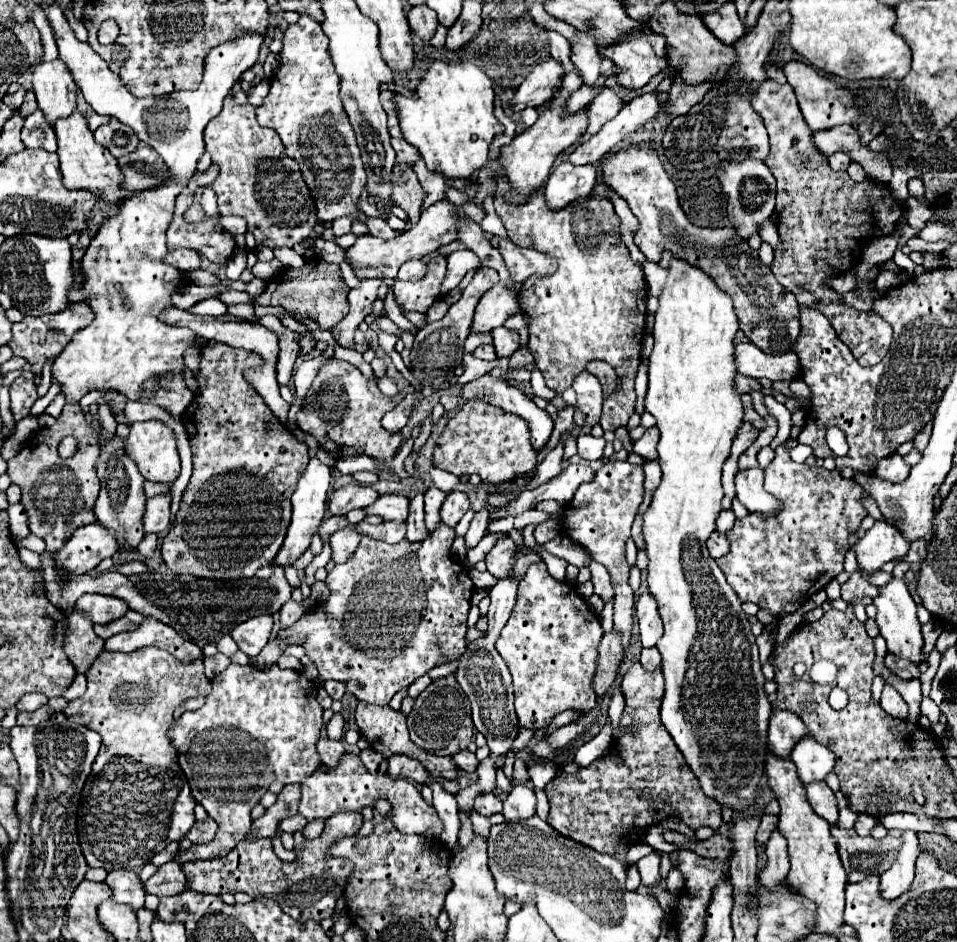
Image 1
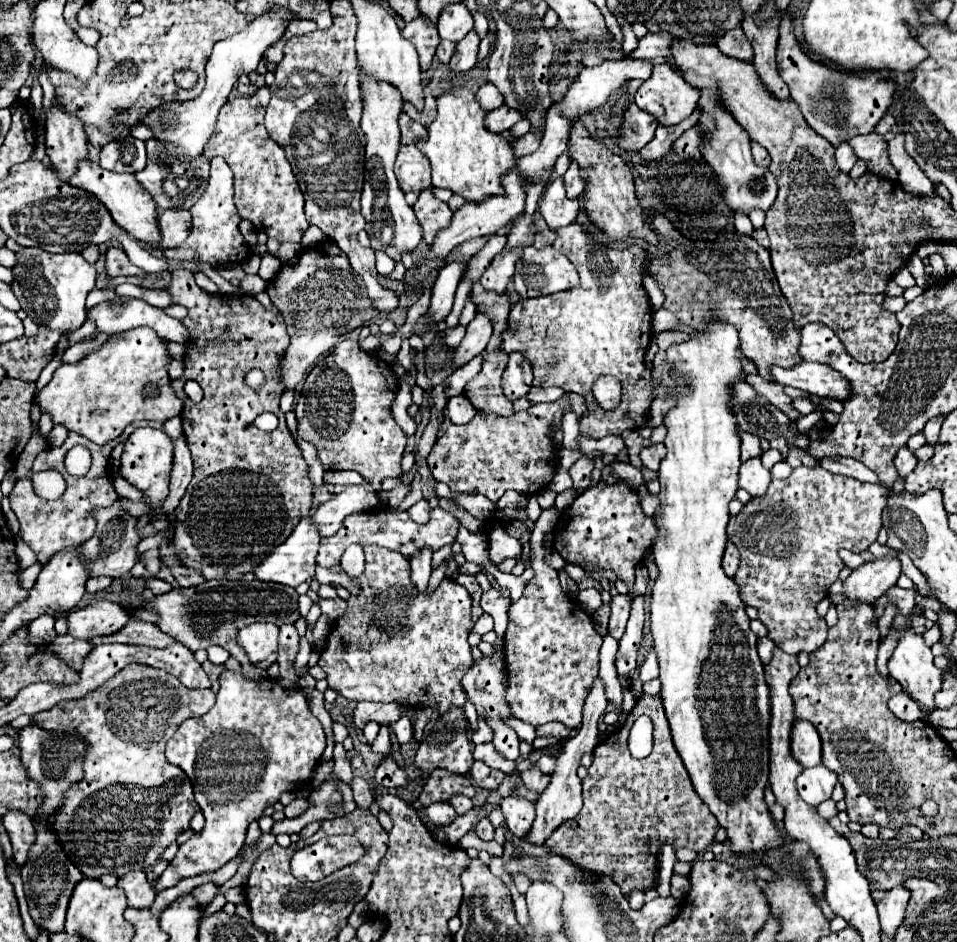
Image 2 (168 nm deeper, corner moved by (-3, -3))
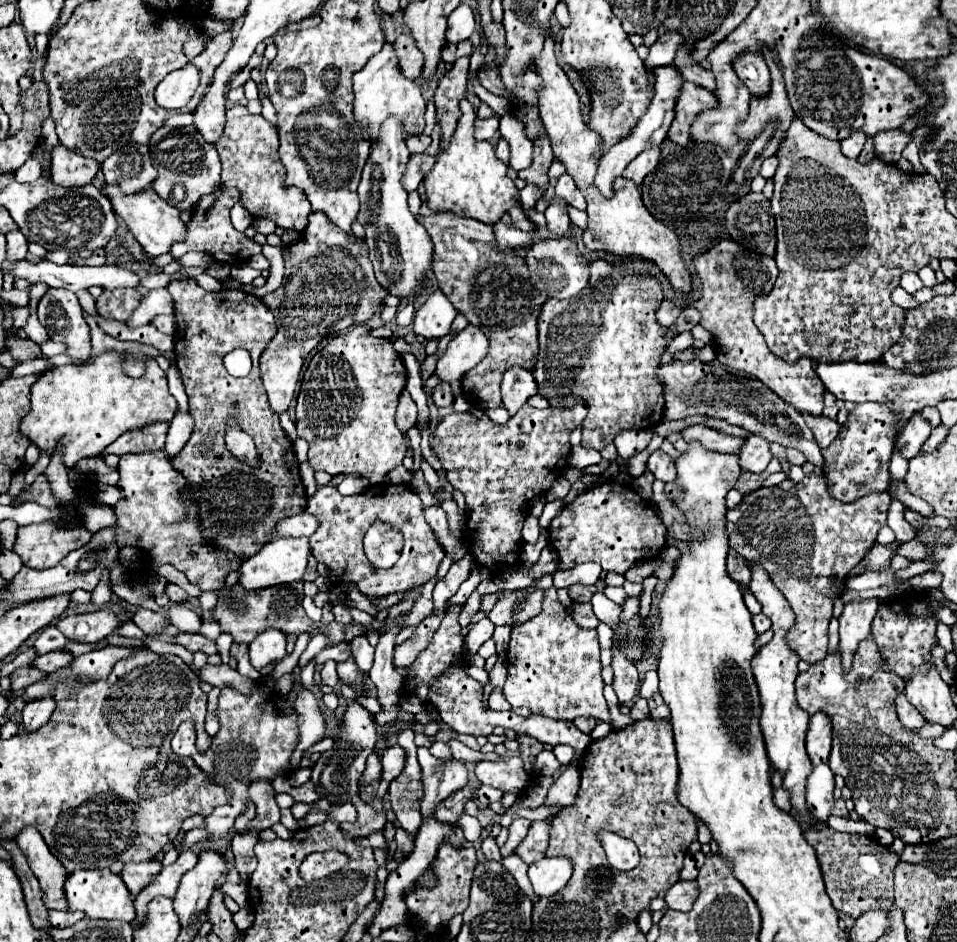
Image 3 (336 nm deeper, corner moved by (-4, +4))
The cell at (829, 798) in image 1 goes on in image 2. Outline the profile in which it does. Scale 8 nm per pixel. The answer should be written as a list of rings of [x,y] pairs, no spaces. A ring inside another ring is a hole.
[[[829,799],[827,802],[823,802],[823,804],[819,804],[817,806],[817,812],[825,818],[825,820],[831,820],[833,816],[837,816],[837,804],[835,804],[835,800]]]

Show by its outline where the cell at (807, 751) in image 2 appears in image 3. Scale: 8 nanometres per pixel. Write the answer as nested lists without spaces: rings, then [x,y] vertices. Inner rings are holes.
[[[824,713],[810,715],[808,731],[806,731],[806,751],[810,755],[812,765],[828,761],[832,743],[832,725]]]

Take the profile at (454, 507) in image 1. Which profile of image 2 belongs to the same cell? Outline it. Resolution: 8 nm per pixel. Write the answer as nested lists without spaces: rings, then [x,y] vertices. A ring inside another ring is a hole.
[[[379,504],[375,510],[371,512],[357,512],[347,516],[347,520],[343,522],[343,526],[339,528],[339,532],[331,538],[321,538],[321,546],[319,546],[319,556],[317,556],[317,564],[323,568],[333,568],[341,562],[341,556],[345,552],[347,546],[351,546],[351,542],[357,544],[378,545],[380,547],[391,548],[399,554],[403,554],[405,558],[413,558],[417,556],[423,548],[429,548],[431,552],[441,550],[445,544],[455,542],[457,536],[457,528],[459,528],[459,520],[453,518],[449,512],[435,508],[431,510],[431,524],[415,524],[405,510],[399,508],[391,508],[387,504]]]

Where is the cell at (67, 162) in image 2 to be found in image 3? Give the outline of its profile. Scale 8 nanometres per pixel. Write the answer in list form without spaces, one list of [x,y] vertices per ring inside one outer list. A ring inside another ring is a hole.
[[[62,143],[52,147],[52,169],[50,179],[62,187],[74,187],[92,183],[100,163],[96,159],[86,159],[76,149],[68,149]]]

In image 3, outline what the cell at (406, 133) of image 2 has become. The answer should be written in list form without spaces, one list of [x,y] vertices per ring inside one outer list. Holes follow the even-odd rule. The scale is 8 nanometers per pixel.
[[[410,135],[406,139],[406,145],[410,149],[410,153],[418,153],[418,151],[426,151],[430,147],[430,137],[428,135]]]

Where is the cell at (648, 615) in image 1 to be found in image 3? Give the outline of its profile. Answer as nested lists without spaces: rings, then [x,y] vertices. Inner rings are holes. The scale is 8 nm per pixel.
[[[652,669],[652,671],[648,671],[646,673],[646,677],[642,679],[642,685],[640,685],[640,695],[642,697],[650,697],[652,693],[656,693],[658,691],[658,675],[656,675],[656,671]]]

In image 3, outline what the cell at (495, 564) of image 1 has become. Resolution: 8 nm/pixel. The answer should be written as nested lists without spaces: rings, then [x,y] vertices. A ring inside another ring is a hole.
[[[576,399],[572,407],[546,407],[536,409],[530,403],[524,403],[518,413],[506,423],[498,425],[488,415],[474,417],[470,413],[450,413],[446,415],[432,433],[432,449],[442,463],[442,471],[450,485],[464,493],[468,505],[464,543],[468,543],[470,553],[476,557],[476,563],[482,563],[488,569],[498,565],[516,565],[522,553],[522,523],[528,513],[528,503],[536,493],[548,493],[552,483],[564,475],[570,455],[570,431],[580,425],[586,417],[586,405],[582,399]]]

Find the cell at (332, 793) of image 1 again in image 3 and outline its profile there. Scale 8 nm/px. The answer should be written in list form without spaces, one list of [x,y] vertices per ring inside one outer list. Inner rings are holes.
[[[466,813],[460,815],[460,827],[462,827],[464,837],[468,841],[476,841],[480,837],[480,833],[482,833],[482,825],[478,823],[478,819],[474,819],[474,817],[466,815]]]

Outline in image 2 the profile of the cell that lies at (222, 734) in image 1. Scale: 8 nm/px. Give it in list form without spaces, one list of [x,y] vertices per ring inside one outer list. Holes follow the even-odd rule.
[[[223,670],[219,682],[221,692],[217,694],[219,698],[215,706],[205,716],[185,720],[167,742],[165,756],[171,764],[185,770],[185,774],[193,782],[195,800],[205,816],[205,826],[201,832],[179,846],[177,856],[171,860],[169,868],[159,876],[155,884],[157,892],[173,888],[183,878],[215,872],[223,864],[233,860],[245,842],[249,824],[261,818],[263,810],[267,806],[273,806],[283,792],[305,788],[311,782],[311,772],[325,750],[323,726],[311,714],[301,690],[285,690],[279,686],[279,682],[271,680],[247,680],[241,672],[233,670]]]

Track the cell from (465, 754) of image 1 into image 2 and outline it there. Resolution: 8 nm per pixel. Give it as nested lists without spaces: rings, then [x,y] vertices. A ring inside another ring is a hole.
[[[473,762],[469,774],[471,774],[471,780],[473,780],[479,788],[489,790],[489,792],[491,792],[491,790],[497,790],[499,784],[501,784],[503,778],[505,778],[503,772],[497,772],[497,770],[489,768],[485,762]]]

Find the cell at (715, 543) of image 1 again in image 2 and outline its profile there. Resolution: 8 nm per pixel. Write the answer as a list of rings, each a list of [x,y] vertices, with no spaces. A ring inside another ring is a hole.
[[[731,541],[727,542],[722,560],[722,568],[729,578],[735,578],[735,572],[739,568],[739,550],[735,548],[735,544],[731,544]]]

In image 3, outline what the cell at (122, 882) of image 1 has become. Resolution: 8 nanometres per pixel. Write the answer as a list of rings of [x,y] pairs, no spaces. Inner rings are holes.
[[[146,861],[146,863],[128,863],[122,869],[122,879],[128,887],[128,891],[132,893],[132,897],[136,897],[150,881],[152,877],[162,869],[162,863],[158,861]]]

